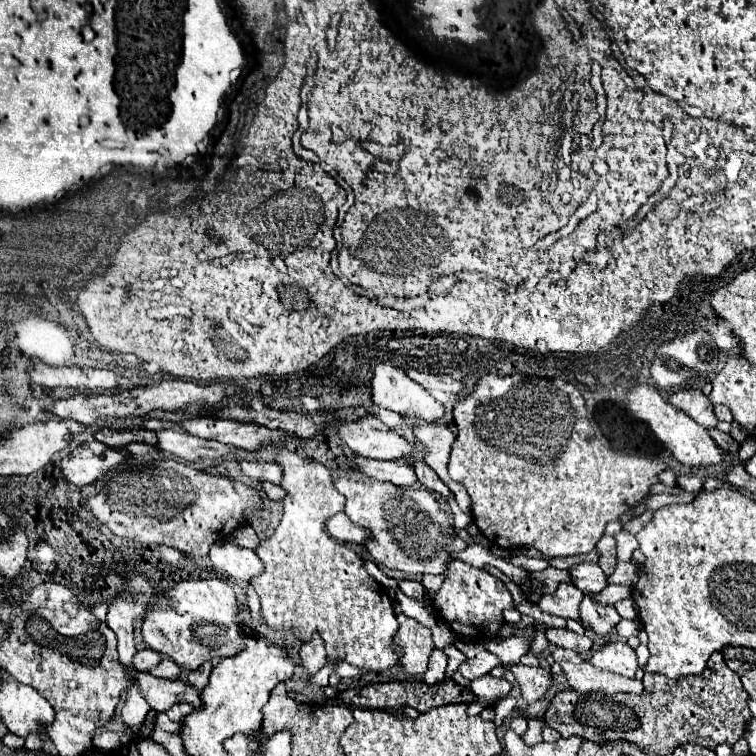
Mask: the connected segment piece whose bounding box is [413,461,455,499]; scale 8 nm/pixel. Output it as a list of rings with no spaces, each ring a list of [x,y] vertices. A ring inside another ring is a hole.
[[[415,461],[413,467],[415,467],[417,479],[421,481],[423,487],[427,487],[429,491],[439,493],[439,495],[445,497],[445,499],[453,499],[453,497],[455,497],[455,495],[449,491],[449,487],[437,477],[437,473],[433,473],[433,469],[429,469],[429,465],[425,465],[425,463],[421,463],[421,461]]]

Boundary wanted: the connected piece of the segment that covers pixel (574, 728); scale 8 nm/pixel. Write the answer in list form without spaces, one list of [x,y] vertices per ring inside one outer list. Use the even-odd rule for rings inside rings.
[[[713,653],[701,675],[669,679],[659,673],[645,673],[641,695],[643,705],[635,705],[635,709],[619,707],[611,711],[611,699],[603,693],[559,691],[545,711],[545,723],[557,729],[563,737],[579,735],[591,741],[625,739],[645,753],[669,755],[683,743],[697,743],[707,749],[715,749],[721,743],[737,743],[751,719],[747,697],[739,675],[725,665],[721,653]]]

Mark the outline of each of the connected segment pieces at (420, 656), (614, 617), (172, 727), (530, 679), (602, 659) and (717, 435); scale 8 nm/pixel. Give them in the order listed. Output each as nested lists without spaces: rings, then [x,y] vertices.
[[[399,613],[399,631],[393,637],[393,647],[401,649],[403,653],[397,657],[397,665],[407,675],[423,675],[427,669],[429,653],[435,649],[429,627],[421,625],[419,621]]]
[[[583,597],[579,607],[579,621],[595,635],[609,635],[621,621],[621,615],[613,607],[597,605],[589,597]]]
[[[160,712],[158,713],[158,715],[156,716],[155,719],[155,727],[156,728],[160,728],[164,731],[167,732],[179,732],[179,729],[181,729],[181,721],[180,722],[174,722],[171,721],[166,713]]]
[[[517,663],[511,667],[519,687],[521,687],[521,697],[527,703],[539,701],[551,687],[553,687],[553,673],[551,669],[545,667],[527,667],[523,663]]]
[[[619,641],[607,643],[599,651],[595,651],[587,661],[597,669],[609,669],[609,671],[625,675],[629,679],[633,679],[635,671],[637,671],[635,651],[627,643],[619,643]]]
[[[715,427],[715,429],[709,429],[709,435],[715,439],[715,443],[717,443],[725,453],[737,453],[739,443],[737,443],[729,433],[723,433],[723,431],[719,431],[719,429]]]

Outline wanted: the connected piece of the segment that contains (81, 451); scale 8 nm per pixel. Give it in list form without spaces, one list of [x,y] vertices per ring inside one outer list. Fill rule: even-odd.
[[[93,439],[79,445],[71,455],[63,457],[61,461],[63,477],[69,483],[75,483],[77,487],[91,485],[103,475],[107,475],[107,471],[113,471],[121,463],[125,463],[127,457],[131,455]]]

